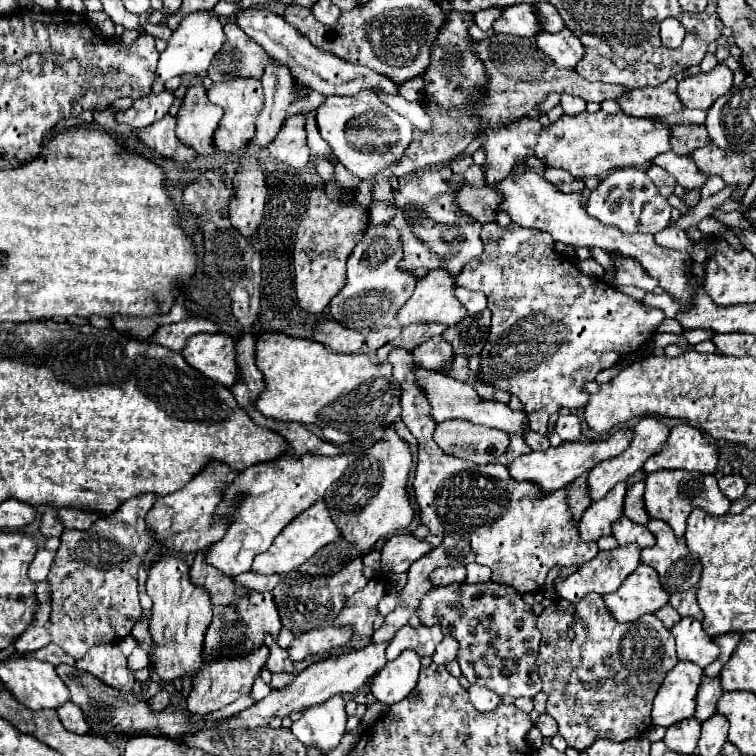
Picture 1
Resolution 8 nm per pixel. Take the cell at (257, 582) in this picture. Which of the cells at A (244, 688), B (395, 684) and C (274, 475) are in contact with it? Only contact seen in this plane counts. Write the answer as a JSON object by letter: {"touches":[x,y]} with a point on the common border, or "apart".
{"A":"apart","B":"apart","C":{"touches":[241,573]}}

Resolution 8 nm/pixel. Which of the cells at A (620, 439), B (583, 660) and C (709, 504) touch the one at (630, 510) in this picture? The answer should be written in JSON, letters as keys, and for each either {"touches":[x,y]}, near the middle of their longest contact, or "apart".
{"A":"apart","B":"apart","C":{"touches":[643,501]}}

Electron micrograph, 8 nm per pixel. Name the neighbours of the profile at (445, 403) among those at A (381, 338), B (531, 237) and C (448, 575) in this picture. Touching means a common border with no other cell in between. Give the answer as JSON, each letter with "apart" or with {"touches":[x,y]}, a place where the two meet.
{"A":"apart","B":{"touches":[526,417]},"C":"apart"}

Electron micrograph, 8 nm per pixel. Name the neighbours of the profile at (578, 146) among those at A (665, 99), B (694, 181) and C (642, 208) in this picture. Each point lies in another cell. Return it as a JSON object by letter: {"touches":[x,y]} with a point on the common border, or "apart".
{"A":{"touches":[638,116]},"B":{"touches":[660,154]},"C":{"touches":[622,168]}}

